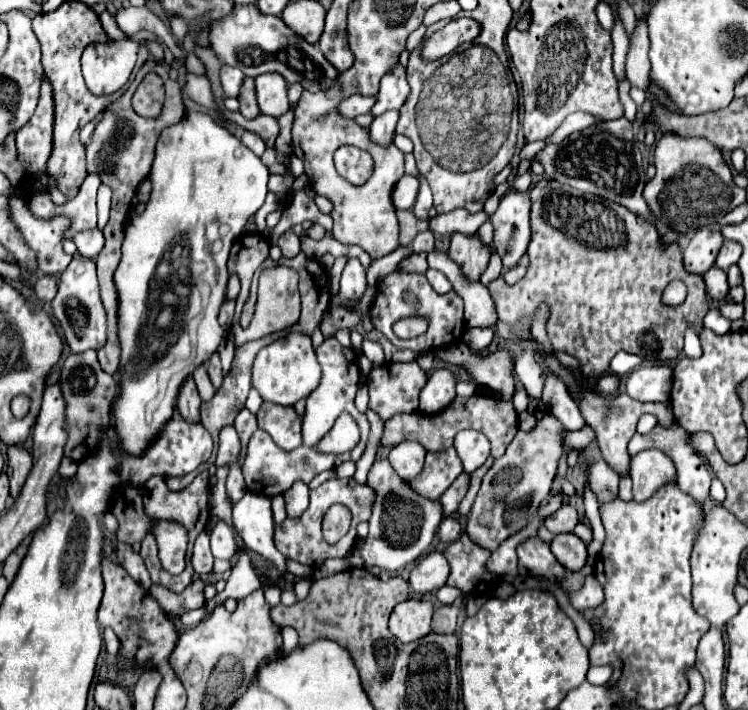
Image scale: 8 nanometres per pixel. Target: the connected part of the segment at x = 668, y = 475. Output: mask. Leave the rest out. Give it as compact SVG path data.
M647 449L631 457L631 479L633 479L633 499L647 501L667 483L675 483L677 473L673 461L657 451Z

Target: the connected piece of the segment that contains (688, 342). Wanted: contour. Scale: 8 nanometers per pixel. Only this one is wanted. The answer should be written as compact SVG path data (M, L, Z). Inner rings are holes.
M689 327L687 333L685 333L685 347L683 347L683 351L685 351L687 357L699 357L701 355L701 343L699 343L697 331L693 327Z

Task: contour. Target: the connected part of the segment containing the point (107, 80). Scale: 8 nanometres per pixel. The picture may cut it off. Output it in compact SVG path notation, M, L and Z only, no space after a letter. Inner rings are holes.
M117 41L91 43L83 51L83 77L91 93L105 95L121 89L133 71L137 49L127 49Z

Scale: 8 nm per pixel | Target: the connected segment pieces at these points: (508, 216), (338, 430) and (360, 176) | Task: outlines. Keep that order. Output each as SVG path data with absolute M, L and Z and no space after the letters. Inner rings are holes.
M509 191L499 201L499 209L491 215L491 223L495 227L493 245L503 259L503 269L515 267L517 261L525 255L531 235L529 209L531 201L527 193Z
M347 413L335 421L332 429L323 437L317 449L323 453L345 453L359 443L359 425Z
M343 145L337 149L337 171L349 183L361 185L373 173L373 159L363 149L357 149L353 145Z

